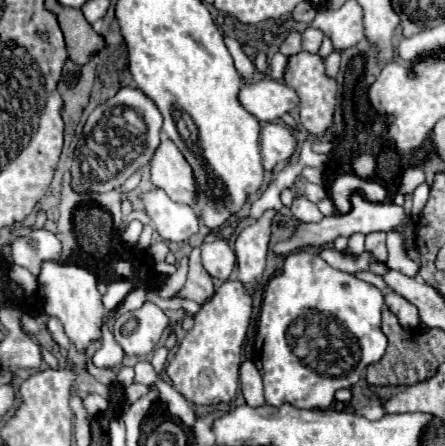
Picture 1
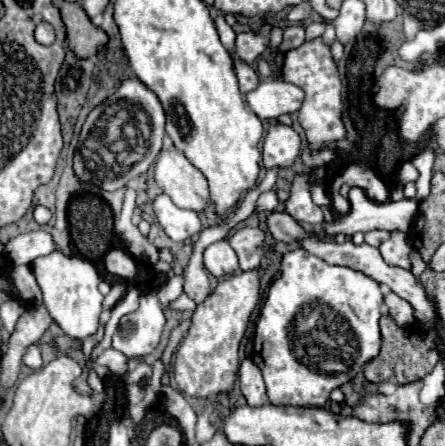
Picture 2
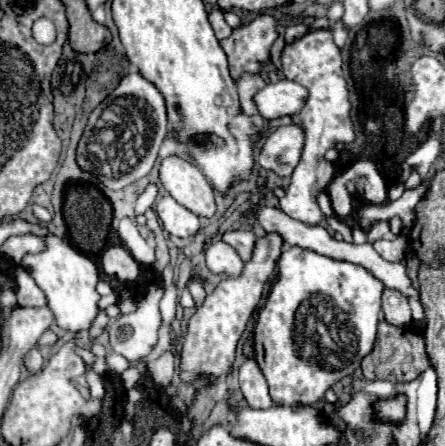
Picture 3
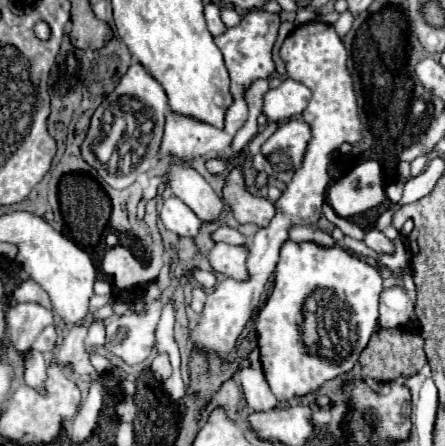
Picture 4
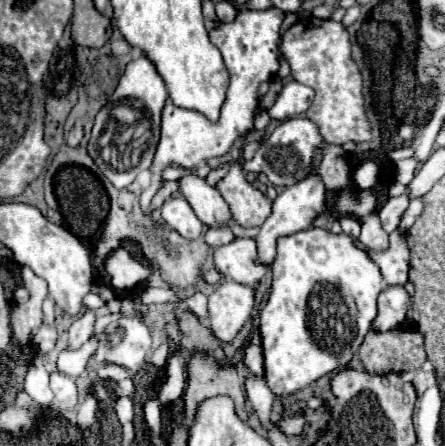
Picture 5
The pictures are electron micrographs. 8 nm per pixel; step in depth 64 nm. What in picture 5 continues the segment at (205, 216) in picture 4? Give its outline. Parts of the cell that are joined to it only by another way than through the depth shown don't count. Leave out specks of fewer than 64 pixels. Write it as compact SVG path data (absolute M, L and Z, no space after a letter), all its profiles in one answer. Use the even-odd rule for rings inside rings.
M192 174L180 178L180 192L188 200L196 216L202 220L202 224L206 224L208 228L228 226L228 222L232 220L232 210L228 208L228 202L214 186L208 186L204 178Z

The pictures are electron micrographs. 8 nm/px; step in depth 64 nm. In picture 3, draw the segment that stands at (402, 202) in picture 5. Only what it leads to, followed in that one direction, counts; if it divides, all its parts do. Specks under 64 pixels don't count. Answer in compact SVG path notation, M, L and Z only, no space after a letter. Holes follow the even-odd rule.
M380 220L376 222L370 230L368 230L368 242L374 242L378 238L386 238L386 240L396 240L396 234L392 234L388 220Z

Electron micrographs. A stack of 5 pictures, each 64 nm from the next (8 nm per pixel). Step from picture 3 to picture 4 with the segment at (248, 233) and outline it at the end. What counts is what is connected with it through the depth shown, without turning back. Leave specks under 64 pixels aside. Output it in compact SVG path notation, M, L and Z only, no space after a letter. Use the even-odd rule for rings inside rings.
M220 226L216 228L212 234L210 234L212 242L226 242L226 244L246 244L246 238L238 232L238 230L232 230L232 228L226 228L226 226Z

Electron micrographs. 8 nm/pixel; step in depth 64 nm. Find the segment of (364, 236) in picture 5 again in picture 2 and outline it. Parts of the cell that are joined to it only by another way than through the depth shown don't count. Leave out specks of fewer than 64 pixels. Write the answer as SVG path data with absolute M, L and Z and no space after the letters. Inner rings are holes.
M392 232L390 240L382 242L378 250L380 250L382 258L384 258L390 266L400 266L400 268L408 268L408 270L410 270L408 254L410 254L412 246L410 246L408 234L404 234L404 232Z

